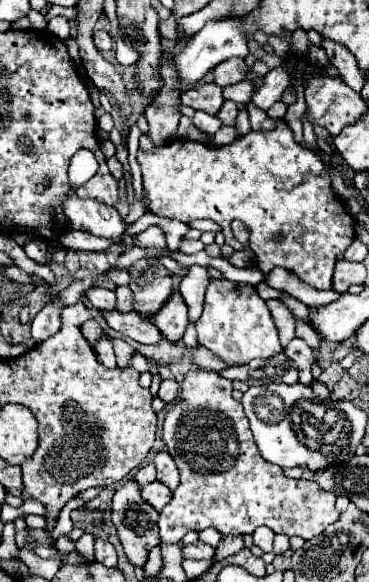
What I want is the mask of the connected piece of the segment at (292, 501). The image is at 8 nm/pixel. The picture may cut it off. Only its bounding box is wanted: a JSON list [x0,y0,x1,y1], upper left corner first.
[159,372,339,542]

